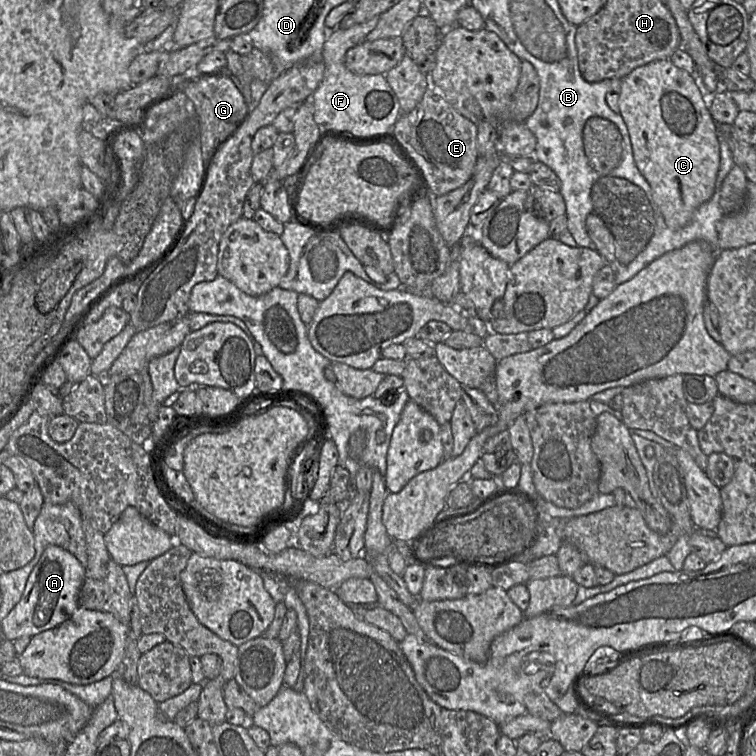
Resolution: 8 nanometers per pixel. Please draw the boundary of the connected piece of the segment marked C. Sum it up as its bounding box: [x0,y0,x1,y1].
[618,59,720,229]

